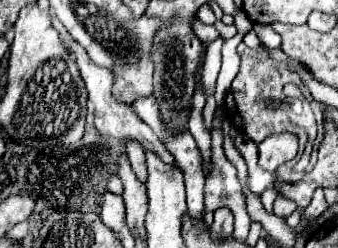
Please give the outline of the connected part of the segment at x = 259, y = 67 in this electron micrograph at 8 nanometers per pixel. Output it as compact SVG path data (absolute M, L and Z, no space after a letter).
M244 43L238 45L238 55L240 55L240 71L232 81L232 87L228 91L228 95L234 101L234 109L230 109L236 117L240 113L240 125L242 125L242 135L252 139L254 143L260 143L262 139L266 139L268 135L278 135L284 131L294 131L294 127L288 123L286 113L268 113L264 109L264 101L272 99L272 93L280 93L282 87L286 83L302 83L300 77L286 67L284 63L276 63L272 61L266 51L262 47L258 49L248 49Z

